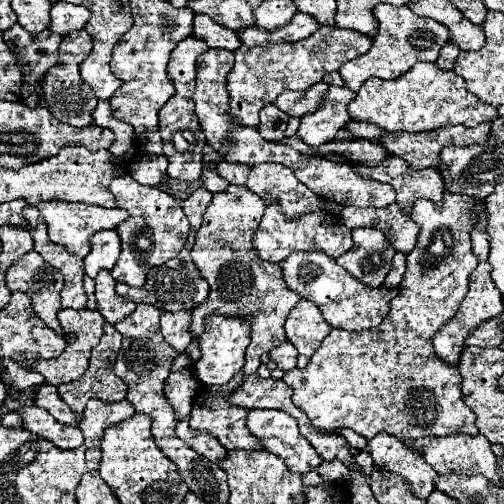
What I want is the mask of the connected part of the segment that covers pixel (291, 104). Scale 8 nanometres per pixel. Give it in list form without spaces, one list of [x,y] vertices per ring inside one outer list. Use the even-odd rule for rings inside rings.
[[[318,82],[314,86],[310,86],[306,92],[294,92],[294,90],[286,90],[276,98],[276,106],[286,112],[288,116],[304,116],[308,112],[314,112],[320,104],[322,104],[322,96],[326,94],[328,84],[326,82]]]

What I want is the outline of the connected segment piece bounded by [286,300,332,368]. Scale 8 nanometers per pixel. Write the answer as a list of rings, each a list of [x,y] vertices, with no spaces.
[[[300,300],[286,318],[286,338],[298,350],[298,368],[306,368],[312,354],[320,342],[328,336],[332,326],[328,326],[310,300]]]

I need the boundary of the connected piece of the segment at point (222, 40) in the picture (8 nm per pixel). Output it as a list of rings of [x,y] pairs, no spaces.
[[[206,14],[194,16],[194,36],[208,42],[210,48],[224,48],[224,50],[238,50],[242,46],[242,40],[238,34],[230,28],[222,28],[220,24],[212,22]]]

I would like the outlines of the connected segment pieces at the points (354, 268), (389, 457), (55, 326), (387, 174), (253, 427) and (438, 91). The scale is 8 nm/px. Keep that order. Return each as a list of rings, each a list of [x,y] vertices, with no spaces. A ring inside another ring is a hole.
[[[354,228],[352,240],[354,246],[336,258],[336,262],[362,284],[370,288],[382,286],[396,254],[392,244],[378,228]]]
[[[380,432],[368,442],[366,450],[378,468],[402,476],[418,498],[426,500],[434,490],[434,480],[438,478],[434,468],[430,468],[420,454],[412,452],[398,438]]]
[[[30,250],[8,268],[6,284],[12,292],[26,292],[32,298],[34,312],[44,320],[44,324],[64,336],[64,330],[56,318],[60,310],[60,290],[64,286],[64,278],[56,268],[48,266],[38,252]]]
[[[388,156],[380,166],[368,168],[368,166],[356,166],[358,172],[364,178],[380,180],[390,186],[394,186],[398,194],[398,204],[402,204],[404,212],[410,212],[412,204],[418,198],[428,198],[432,202],[442,200],[442,176],[436,168],[426,168],[414,172],[402,158],[398,156]]]
[[[248,410],[246,414],[246,426],[248,430],[262,442],[262,446],[266,450],[270,450],[272,454],[280,456],[286,466],[292,470],[292,472],[310,472],[312,468],[320,466],[322,458],[318,456],[318,452],[314,452],[314,448],[300,436],[298,432],[298,424],[292,416],[288,416],[286,412],[278,412],[278,410]]]
[[[418,62],[410,72],[394,80],[368,78],[360,86],[356,98],[348,104],[348,114],[352,120],[370,122],[388,132],[422,132],[440,128],[444,124],[462,124],[472,128],[498,118],[494,106],[480,102],[474,94],[466,90],[466,80],[462,80],[454,72],[440,70],[432,62]]]

